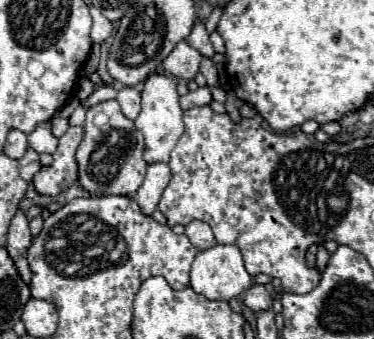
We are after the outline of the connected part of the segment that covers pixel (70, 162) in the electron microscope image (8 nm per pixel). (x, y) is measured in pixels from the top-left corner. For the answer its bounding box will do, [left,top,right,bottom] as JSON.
[33,126,83,196]

